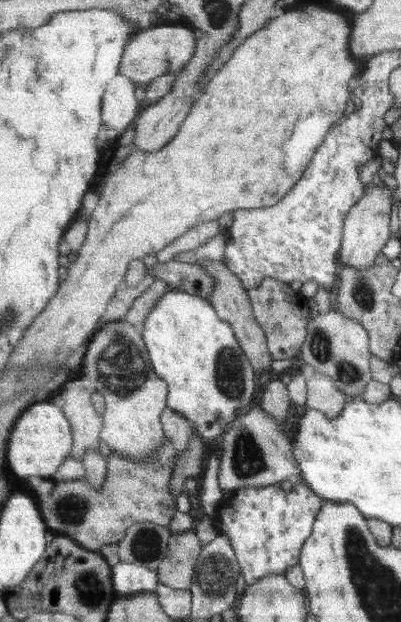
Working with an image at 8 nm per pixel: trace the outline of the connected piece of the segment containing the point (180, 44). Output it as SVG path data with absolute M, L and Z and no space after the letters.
M174 24L150 26L133 34L122 58L121 72L135 84L145 89L161 75L178 75L188 65L197 50L194 28L190 25Z

